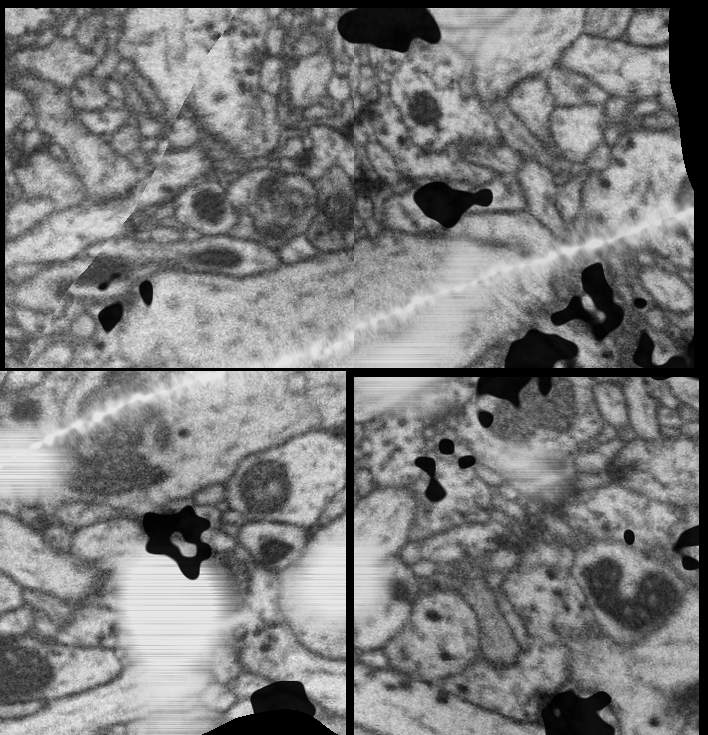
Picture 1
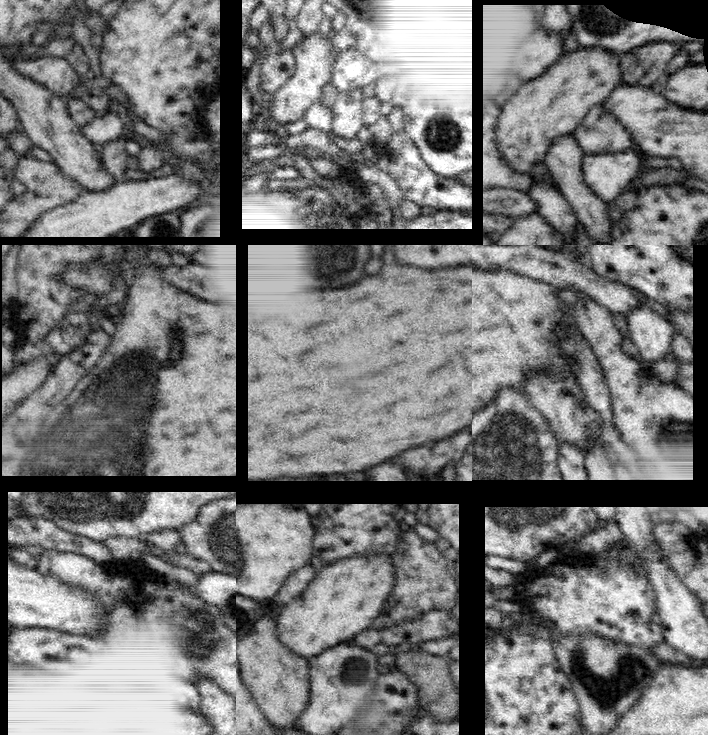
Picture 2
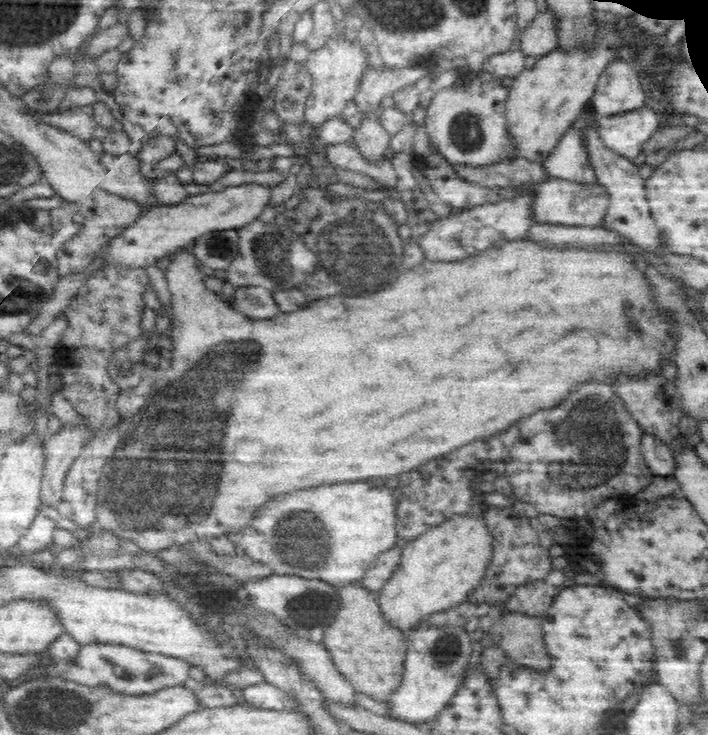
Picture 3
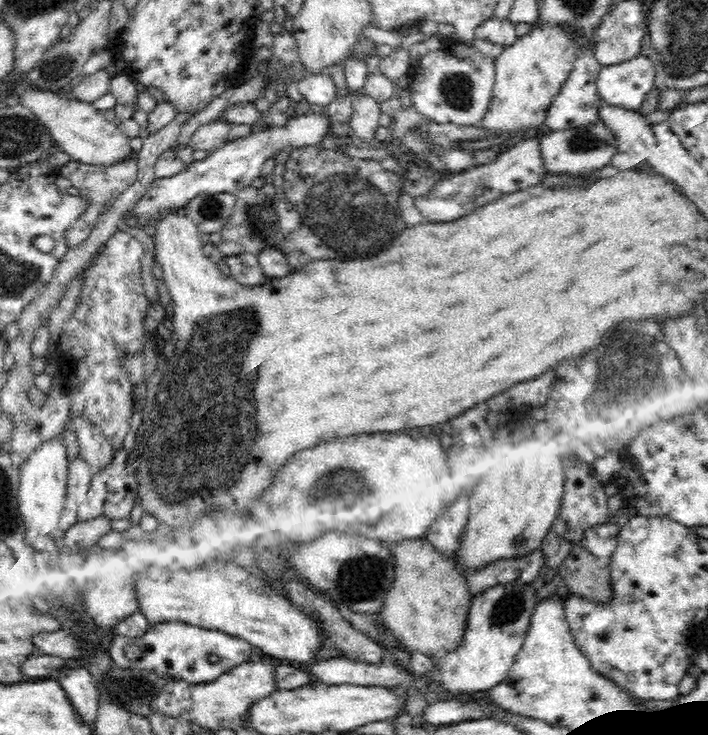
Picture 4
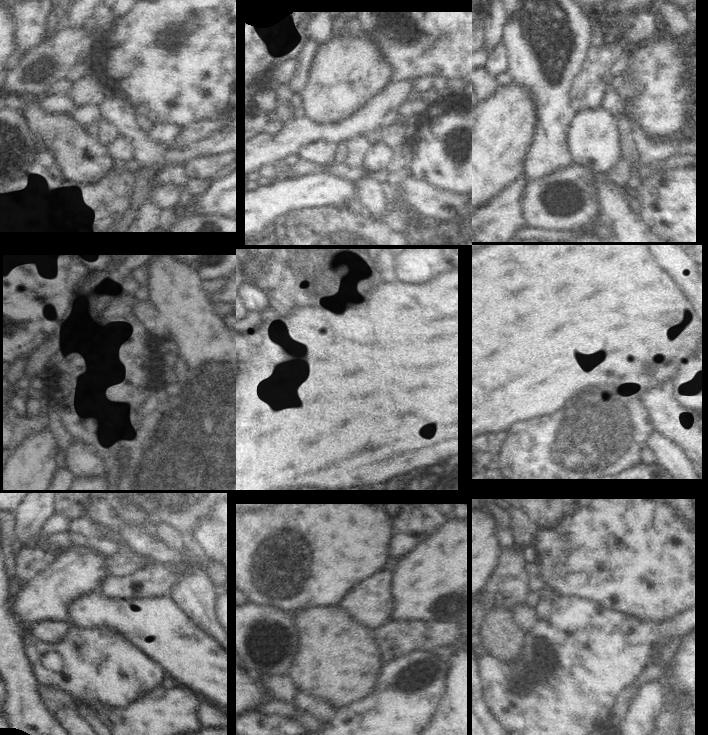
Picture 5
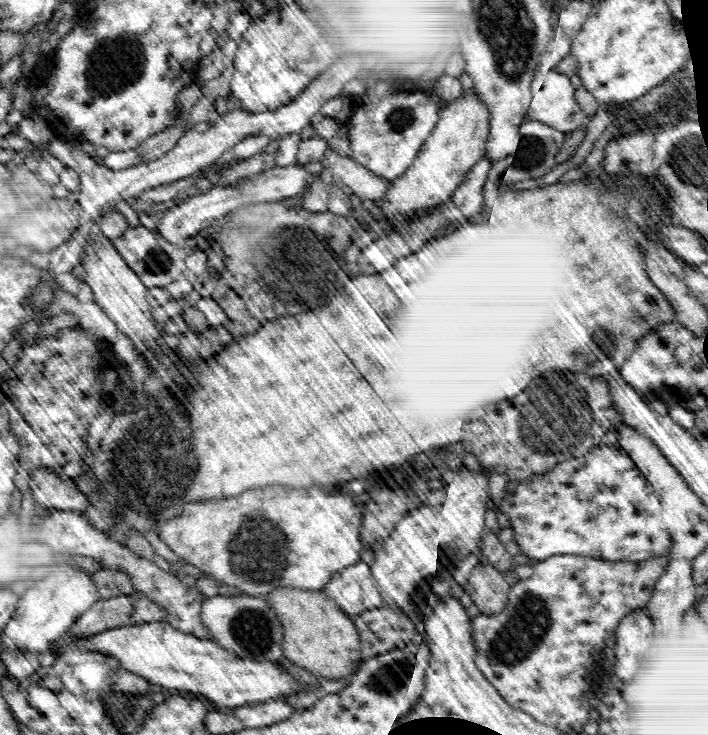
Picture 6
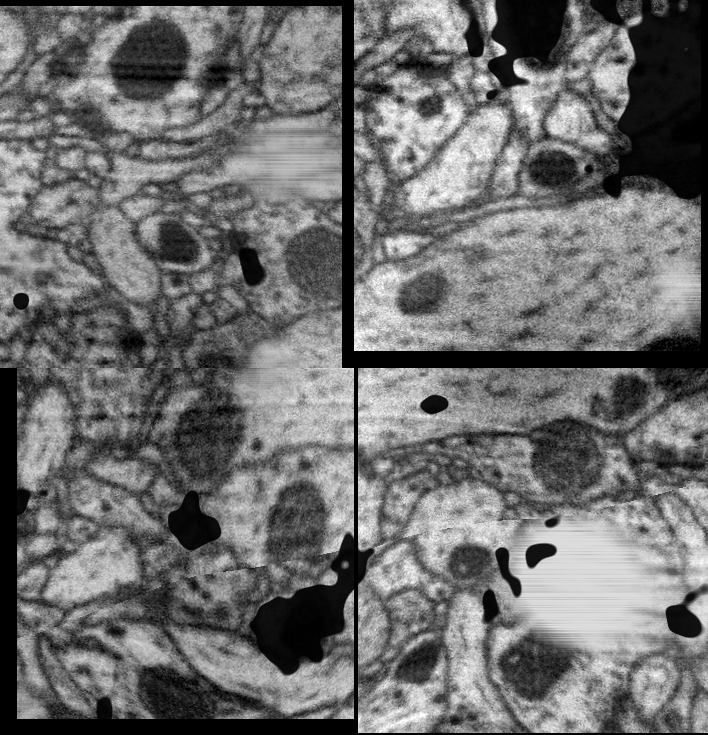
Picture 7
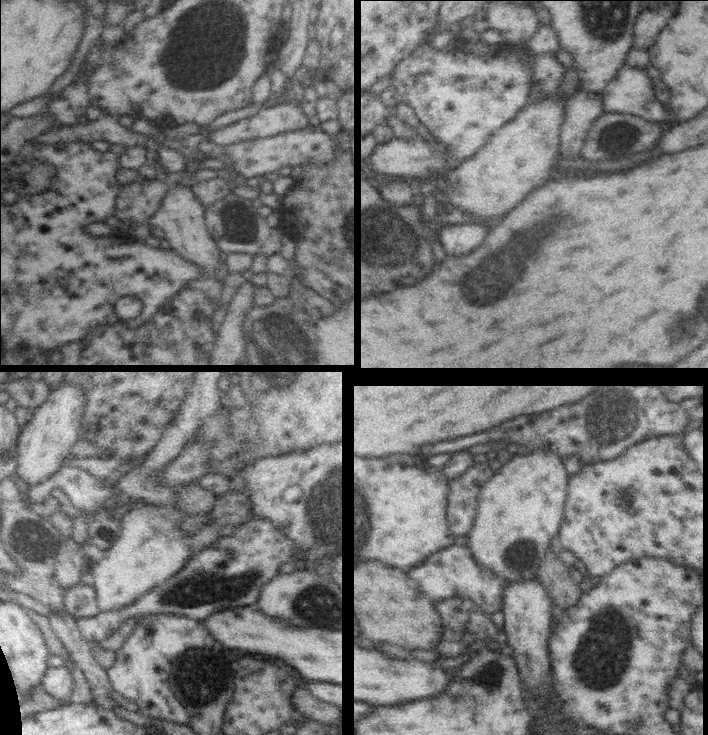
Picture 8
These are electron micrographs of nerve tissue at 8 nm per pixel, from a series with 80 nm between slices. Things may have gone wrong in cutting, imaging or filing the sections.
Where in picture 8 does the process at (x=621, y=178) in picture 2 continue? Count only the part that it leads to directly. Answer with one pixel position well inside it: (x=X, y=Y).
(x=632, y=92)

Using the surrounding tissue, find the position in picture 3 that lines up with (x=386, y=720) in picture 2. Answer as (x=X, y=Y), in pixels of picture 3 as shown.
(x=486, y=690)

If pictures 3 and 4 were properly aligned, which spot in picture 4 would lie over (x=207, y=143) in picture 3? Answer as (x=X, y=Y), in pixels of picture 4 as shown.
(x=202, y=110)

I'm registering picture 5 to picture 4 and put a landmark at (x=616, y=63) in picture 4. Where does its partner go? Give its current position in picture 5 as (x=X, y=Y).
(x=587, y=115)

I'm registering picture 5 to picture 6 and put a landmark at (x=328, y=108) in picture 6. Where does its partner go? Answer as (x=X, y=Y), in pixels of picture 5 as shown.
(x=393, y=121)

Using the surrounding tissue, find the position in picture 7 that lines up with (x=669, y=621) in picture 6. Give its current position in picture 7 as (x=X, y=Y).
(x=688, y=674)

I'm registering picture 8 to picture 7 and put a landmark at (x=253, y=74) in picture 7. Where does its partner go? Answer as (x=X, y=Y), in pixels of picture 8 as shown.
(x=308, y=46)

